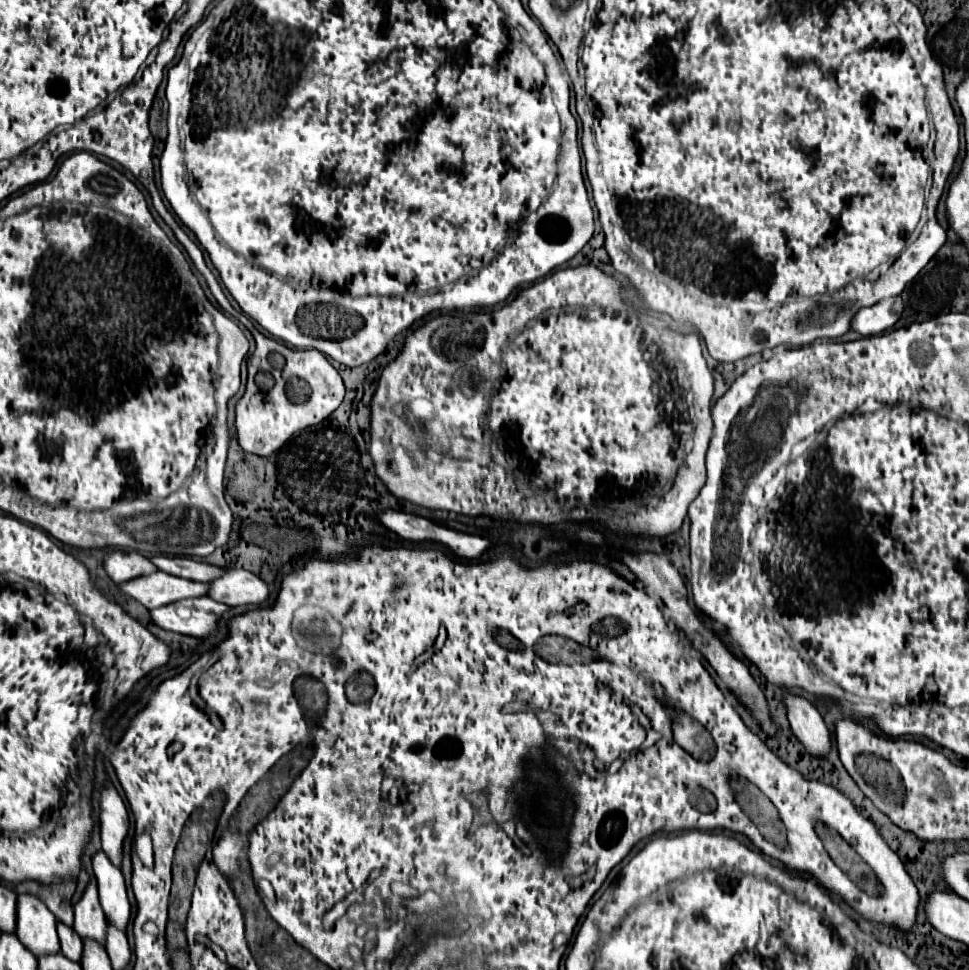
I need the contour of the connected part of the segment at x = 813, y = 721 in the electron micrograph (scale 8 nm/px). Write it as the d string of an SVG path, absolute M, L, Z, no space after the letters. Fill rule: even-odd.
M789 690L783 692L783 704L787 708L791 730L801 740L805 750L811 756L825 756L831 748L831 734L817 708L807 698Z

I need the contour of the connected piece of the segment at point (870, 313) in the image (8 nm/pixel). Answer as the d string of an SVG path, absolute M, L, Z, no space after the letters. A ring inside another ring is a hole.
M899 296L887 298L871 308L861 308L851 320L851 330L861 336L881 334L899 320L901 312L903 312L901 298Z

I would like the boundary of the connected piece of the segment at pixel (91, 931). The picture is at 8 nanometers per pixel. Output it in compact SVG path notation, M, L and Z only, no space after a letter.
M89 878L83 896L73 906L75 910L75 932L81 938L95 938L97 942L103 942L103 930L105 930L105 912L99 904L99 892L95 878Z

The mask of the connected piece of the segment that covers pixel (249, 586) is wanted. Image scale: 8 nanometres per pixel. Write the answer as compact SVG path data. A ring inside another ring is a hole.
M225 566L225 574L211 580L207 596L227 606L259 606L267 600L269 588L255 574L243 568Z

